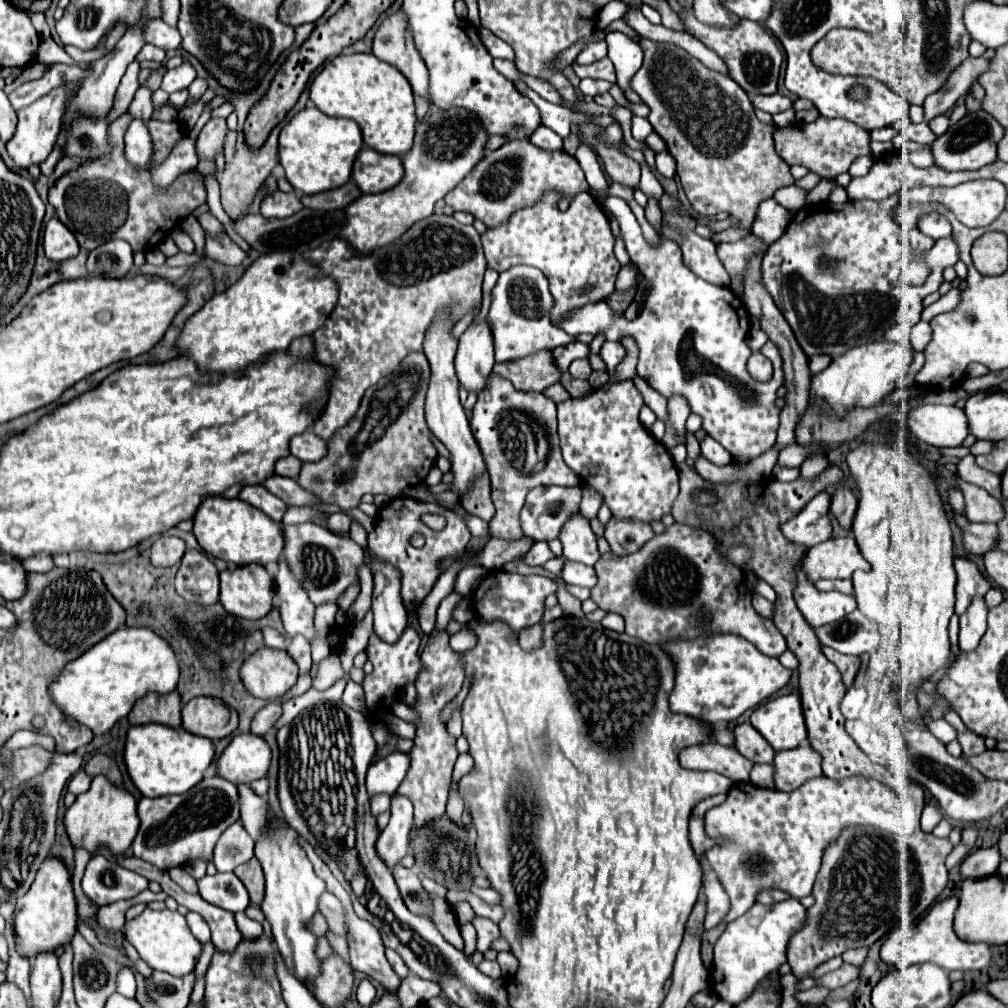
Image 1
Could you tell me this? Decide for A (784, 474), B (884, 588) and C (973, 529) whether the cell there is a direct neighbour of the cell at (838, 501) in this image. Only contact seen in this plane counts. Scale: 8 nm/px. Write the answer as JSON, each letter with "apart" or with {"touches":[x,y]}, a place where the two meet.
{"A":"apart","B":{"touches":[856,509]},"C":"apart"}

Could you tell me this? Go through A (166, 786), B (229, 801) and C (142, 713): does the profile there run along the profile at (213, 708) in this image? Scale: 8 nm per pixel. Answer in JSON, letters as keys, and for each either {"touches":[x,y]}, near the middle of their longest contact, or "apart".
{"A":{"touches":[197,733]},"B":"apart","C":{"touches":[181,715]}}

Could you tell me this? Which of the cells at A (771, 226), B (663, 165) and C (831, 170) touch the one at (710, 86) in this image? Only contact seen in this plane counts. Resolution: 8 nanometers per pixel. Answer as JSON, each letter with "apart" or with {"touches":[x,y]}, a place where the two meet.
{"A":{"touches":[756,210]},"B":{"touches":[673,158]},"C":{"touches":[776,150]}}

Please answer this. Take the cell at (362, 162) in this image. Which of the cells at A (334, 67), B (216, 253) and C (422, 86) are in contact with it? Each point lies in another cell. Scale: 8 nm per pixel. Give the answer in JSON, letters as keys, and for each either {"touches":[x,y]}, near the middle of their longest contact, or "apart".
{"A":{"touches":[381,151]},"B":"apart","C":"apart"}

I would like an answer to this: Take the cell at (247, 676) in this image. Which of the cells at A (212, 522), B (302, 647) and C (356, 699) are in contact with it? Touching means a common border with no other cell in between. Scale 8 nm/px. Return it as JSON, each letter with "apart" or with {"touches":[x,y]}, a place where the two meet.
{"A":"apart","B":{"touches":[294,661]},"C":"apart"}

